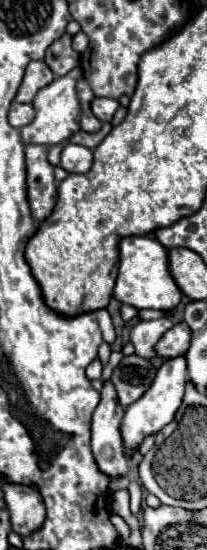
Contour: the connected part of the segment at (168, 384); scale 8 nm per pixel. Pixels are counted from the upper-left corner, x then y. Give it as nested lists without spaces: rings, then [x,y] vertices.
[[[175,357],[175,359],[167,359],[161,369],[157,371],[157,377],[153,381],[153,385],[147,389],[147,393],[137,399],[135,403],[131,403],[125,411],[125,417],[121,421],[121,439],[123,439],[123,449],[125,455],[133,455],[133,451],[141,445],[141,441],[147,435],[155,435],[157,431],[161,431],[167,423],[173,421],[181,399],[183,399],[183,391],[185,391],[185,381],[187,381],[187,363],[185,357]]]

